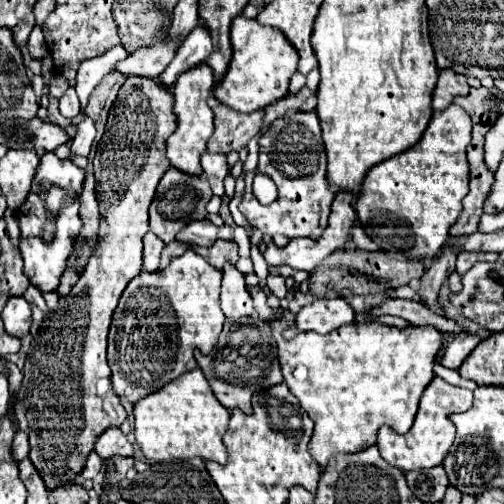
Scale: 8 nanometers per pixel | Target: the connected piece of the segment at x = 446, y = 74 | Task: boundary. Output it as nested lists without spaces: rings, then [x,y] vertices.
[[[441,69],[437,87],[433,91],[433,109],[445,109],[453,103],[455,97],[463,97],[467,93],[469,93],[467,77],[461,77],[451,69]]]

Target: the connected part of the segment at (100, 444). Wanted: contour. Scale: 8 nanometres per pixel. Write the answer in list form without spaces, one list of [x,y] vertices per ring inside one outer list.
[[[107,429],[107,431],[95,441],[95,451],[97,451],[103,459],[109,459],[109,457],[113,457],[113,455],[133,457],[133,445],[127,441],[127,437],[121,433],[121,429]]]

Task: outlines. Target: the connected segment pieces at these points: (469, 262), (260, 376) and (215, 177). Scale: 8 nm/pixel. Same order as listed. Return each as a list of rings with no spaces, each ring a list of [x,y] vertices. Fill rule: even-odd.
[[[463,251],[457,257],[456,271],[463,276],[475,265],[475,261],[495,261],[495,259],[497,259],[497,253]]]
[[[257,315],[245,317],[245,321],[225,321],[219,345],[215,345],[209,355],[197,353],[197,363],[207,377],[215,397],[229,411],[241,409],[243,413],[253,413],[251,397],[259,391],[267,391],[269,387],[283,383],[275,337],[269,323],[261,321]]]
[[[205,153],[201,157],[201,167],[203,167],[203,173],[211,185],[211,191],[213,195],[217,197],[225,197],[225,191],[223,191],[223,179],[227,175],[227,157],[225,155],[213,155],[213,153]]]

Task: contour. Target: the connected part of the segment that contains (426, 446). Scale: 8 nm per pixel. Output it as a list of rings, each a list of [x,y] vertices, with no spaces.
[[[435,377],[421,397],[419,411],[417,411],[413,427],[405,435],[393,433],[393,429],[389,429],[385,425],[379,429],[377,447],[381,451],[381,457],[389,465],[393,465],[401,471],[431,469],[435,465],[441,465],[441,461],[445,459],[445,455],[447,455],[447,451],[449,451],[449,447],[453,445],[453,439],[455,439],[455,425],[451,421],[451,415],[467,411],[471,405],[473,405],[473,393],[471,391],[449,385],[441,377]]]

